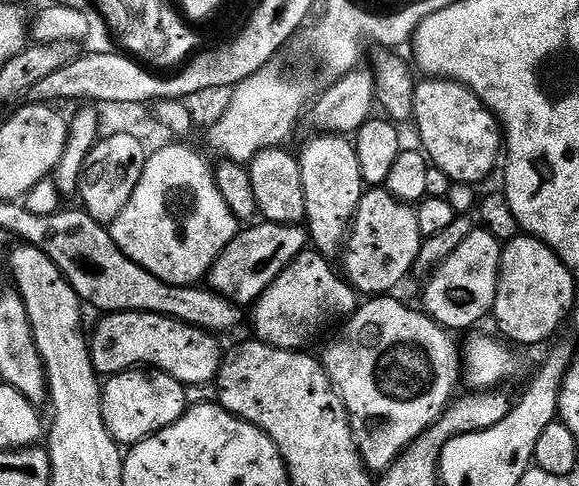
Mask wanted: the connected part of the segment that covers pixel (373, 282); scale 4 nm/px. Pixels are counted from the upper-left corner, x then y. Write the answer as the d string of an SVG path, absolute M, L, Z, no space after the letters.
M385 187L364 192L341 254L342 272L354 290L363 295L391 295L407 276L412 276L425 240L415 210L414 204L397 199Z

